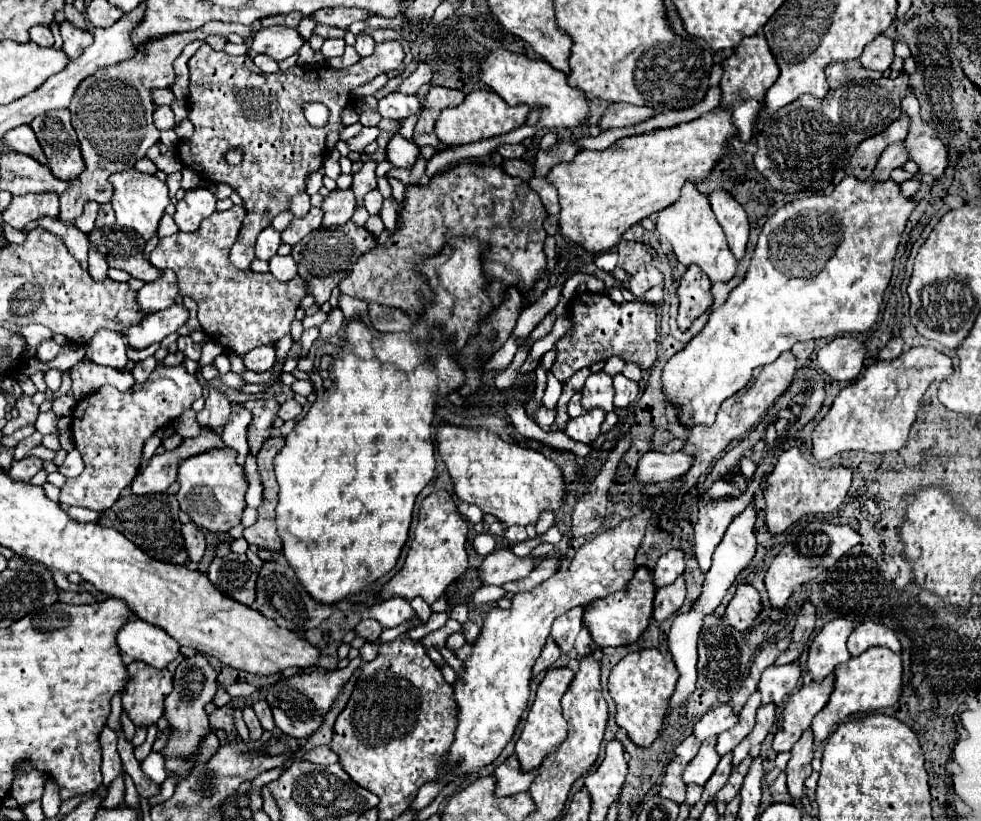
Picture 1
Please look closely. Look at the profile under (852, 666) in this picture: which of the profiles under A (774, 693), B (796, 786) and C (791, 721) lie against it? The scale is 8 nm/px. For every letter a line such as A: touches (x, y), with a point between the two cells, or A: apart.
A: apart
B: touches (812, 735)
C: touches (826, 703)

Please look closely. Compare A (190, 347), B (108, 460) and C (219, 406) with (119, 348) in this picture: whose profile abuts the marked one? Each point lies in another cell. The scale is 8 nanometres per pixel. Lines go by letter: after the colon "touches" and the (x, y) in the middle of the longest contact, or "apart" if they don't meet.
A: apart
B: apart
C: apart

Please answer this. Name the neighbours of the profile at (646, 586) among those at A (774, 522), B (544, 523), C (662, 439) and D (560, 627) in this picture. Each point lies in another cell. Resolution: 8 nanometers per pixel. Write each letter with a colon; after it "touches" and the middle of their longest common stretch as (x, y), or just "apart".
A: apart
B: apart
C: apart
D: touches (584, 615)

